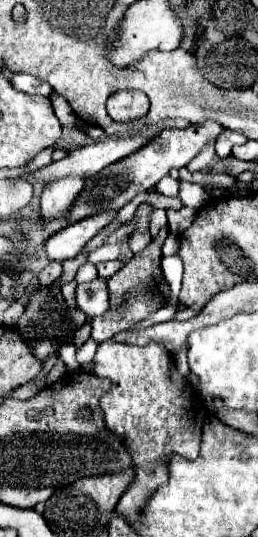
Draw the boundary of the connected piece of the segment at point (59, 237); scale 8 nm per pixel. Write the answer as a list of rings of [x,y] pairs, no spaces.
[[[99,214],[99,218],[85,218],[83,222],[77,222],[75,226],[67,226],[67,230],[61,230],[53,238],[47,240],[45,252],[49,260],[65,262],[81,254],[85,244],[105,226],[113,220],[115,214]]]

